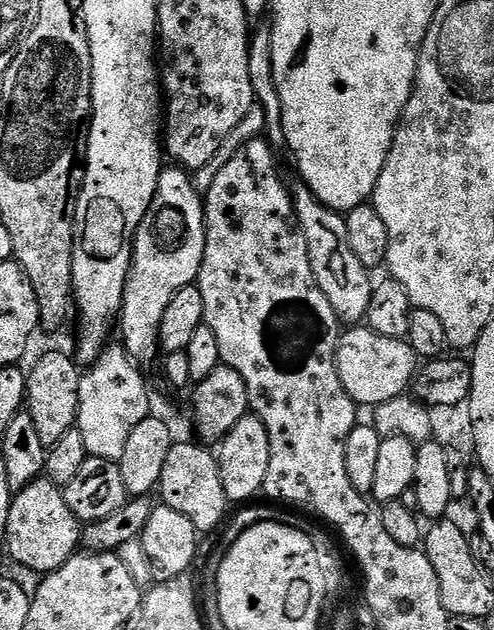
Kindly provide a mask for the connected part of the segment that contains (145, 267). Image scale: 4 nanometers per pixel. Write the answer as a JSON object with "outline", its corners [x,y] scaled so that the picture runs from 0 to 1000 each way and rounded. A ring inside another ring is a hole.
{"outline":[[[364,263],[332,268],[318,290],[314,314],[269,375],[269,416],[241,503],[243,544],[269,571],[310,571],[322,565],[322,517],[346,473],[362,460],[397,452],[415,402],[415,333],[411,311],[389,292],[385,275]]]}

